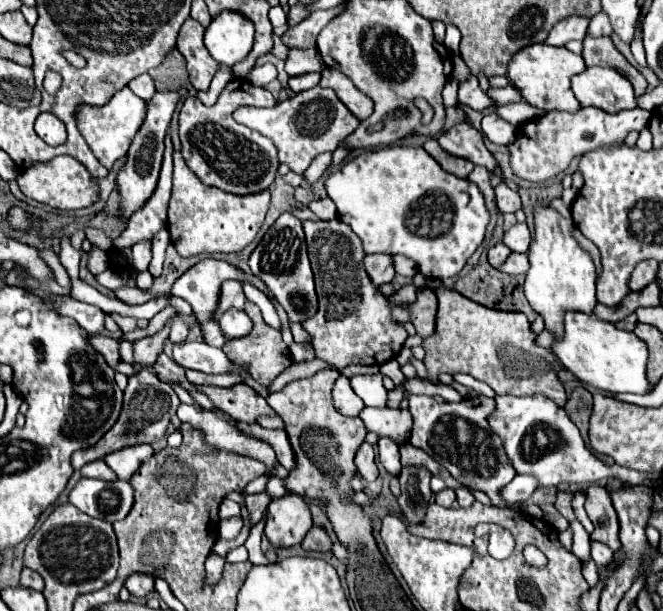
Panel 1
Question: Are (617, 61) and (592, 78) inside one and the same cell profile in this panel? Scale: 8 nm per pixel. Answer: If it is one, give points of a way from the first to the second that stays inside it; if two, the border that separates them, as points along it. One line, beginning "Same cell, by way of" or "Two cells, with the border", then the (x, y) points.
Two cells, with the border (587, 67), (610, 67), (614, 70), (618, 70), (618, 72), (621, 72), (632, 83), (635, 92), (635, 97), (637, 97)

